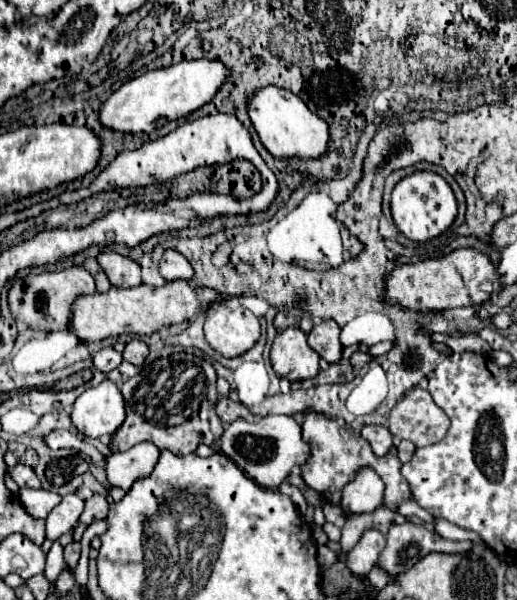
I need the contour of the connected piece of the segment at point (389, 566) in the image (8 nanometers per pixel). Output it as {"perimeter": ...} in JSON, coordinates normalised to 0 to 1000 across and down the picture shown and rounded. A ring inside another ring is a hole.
{"perimeter":[[[778,872],[758,875],[750,885],[750,905],[735,925],[735,945],[750,962],[770,962],[805,942],[828,922],[894,922],[905,918],[913,905],[878,905],[867,902],[820,875]]]}

